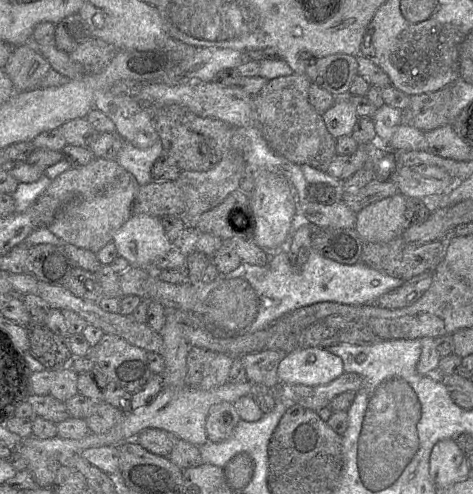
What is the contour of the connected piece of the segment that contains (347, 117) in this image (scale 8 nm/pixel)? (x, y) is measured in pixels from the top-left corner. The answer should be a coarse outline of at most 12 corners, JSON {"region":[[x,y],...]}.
{"region":[[348,96],[322,114],[335,138],[351,135],[359,116]]}

